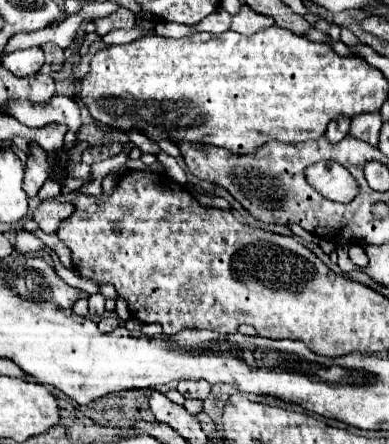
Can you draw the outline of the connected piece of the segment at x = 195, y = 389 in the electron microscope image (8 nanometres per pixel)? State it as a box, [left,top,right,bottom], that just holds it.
[177,380,211,399]

